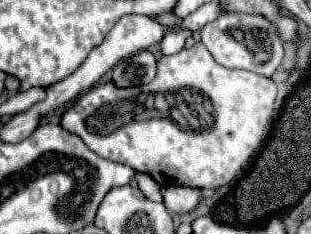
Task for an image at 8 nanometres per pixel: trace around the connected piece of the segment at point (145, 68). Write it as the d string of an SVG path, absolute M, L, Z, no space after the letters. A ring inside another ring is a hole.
M143 50L129 60L123 60L117 64L111 72L111 82L117 88L131 88L131 86L141 86L147 84L155 78L155 56L149 50Z

